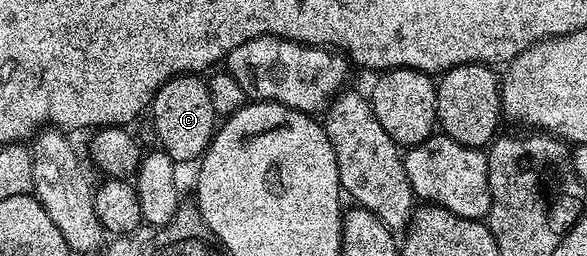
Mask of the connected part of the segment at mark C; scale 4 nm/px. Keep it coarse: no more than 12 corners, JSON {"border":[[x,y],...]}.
{"border":[[199,74],[155,97],[158,147],[198,161],[217,131],[215,98]]}

